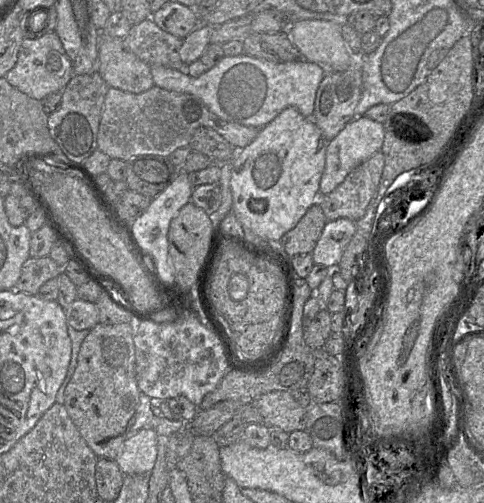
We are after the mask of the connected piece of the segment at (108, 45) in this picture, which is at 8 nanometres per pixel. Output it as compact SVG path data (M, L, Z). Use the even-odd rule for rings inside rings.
M98 30L98 73L109 87L142 93L154 86L150 65L126 50L123 38Z

